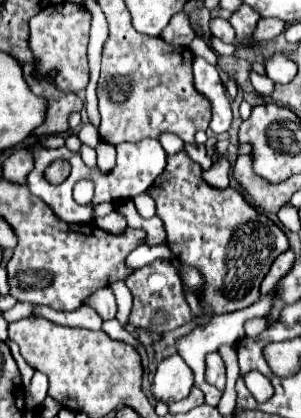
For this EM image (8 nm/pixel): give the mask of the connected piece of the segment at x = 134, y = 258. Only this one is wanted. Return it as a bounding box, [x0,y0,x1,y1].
[126,244,173,270]

